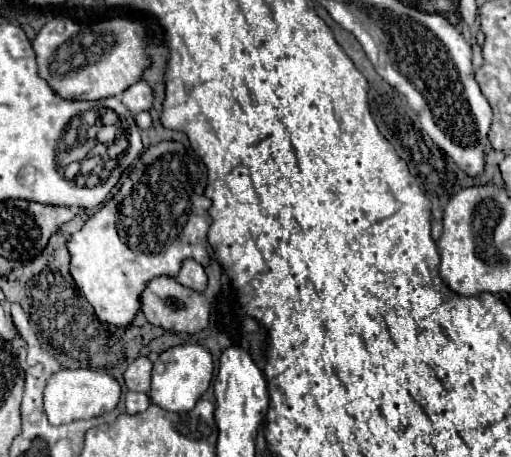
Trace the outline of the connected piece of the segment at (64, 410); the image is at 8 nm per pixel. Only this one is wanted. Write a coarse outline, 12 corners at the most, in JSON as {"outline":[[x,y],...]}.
{"outline":[[62,369],[44,389],[52,425],[116,409],[120,383],[98,369]]}

